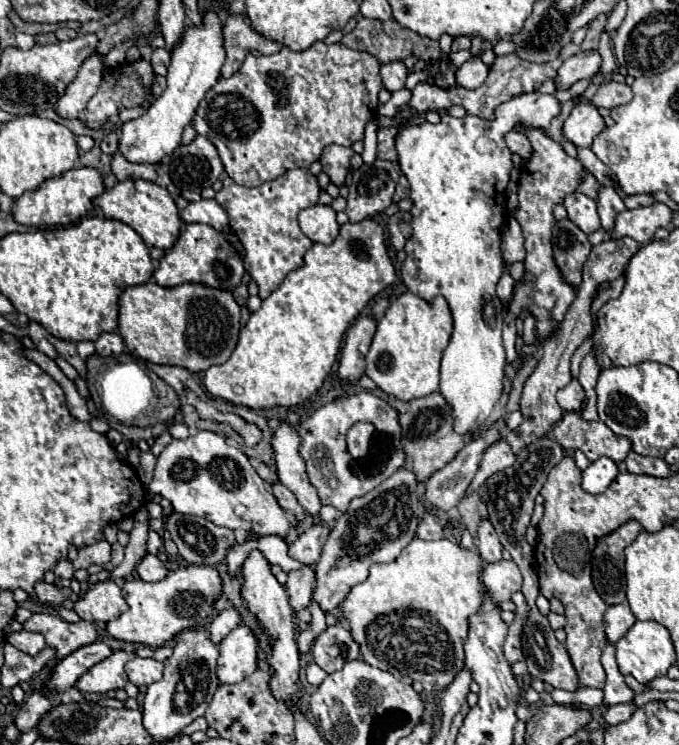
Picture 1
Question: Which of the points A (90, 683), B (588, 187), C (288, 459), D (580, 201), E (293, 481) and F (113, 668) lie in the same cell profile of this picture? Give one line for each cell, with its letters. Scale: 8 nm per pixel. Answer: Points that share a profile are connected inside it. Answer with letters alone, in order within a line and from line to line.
A F
B
C E
D

